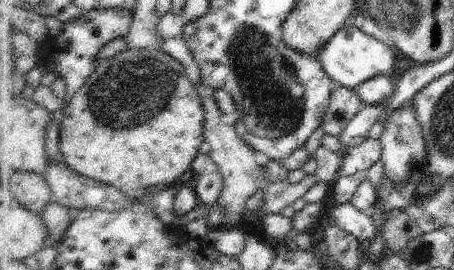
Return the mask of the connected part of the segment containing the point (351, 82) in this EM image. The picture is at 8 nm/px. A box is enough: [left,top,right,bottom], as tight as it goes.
[317,26,398,88]

